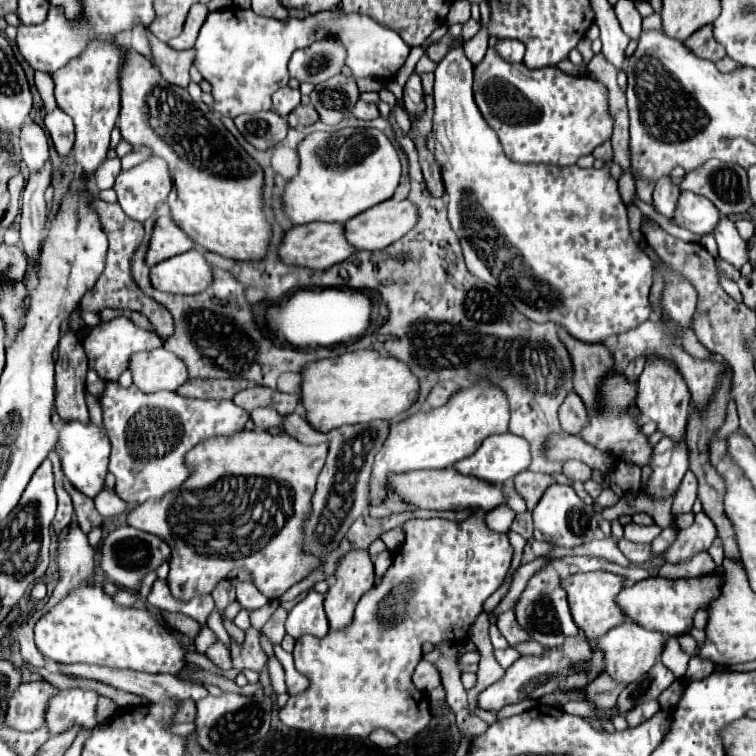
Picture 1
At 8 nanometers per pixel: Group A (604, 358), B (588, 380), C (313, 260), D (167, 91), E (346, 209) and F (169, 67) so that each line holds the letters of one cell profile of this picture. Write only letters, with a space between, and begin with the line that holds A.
A B
C
D
E
F

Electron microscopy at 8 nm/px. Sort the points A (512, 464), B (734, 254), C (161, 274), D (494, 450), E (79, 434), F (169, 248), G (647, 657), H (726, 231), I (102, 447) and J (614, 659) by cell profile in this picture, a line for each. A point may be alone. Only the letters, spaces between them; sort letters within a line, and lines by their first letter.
A D
B H
C
E I
F
G J

